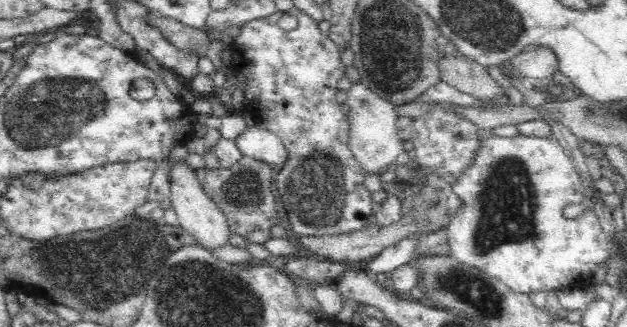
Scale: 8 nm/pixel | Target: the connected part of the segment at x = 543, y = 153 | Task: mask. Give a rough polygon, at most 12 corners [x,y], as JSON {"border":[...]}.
{"border":[[490,135],[446,260],[515,293],[585,290],[606,260],[554,138]]}

